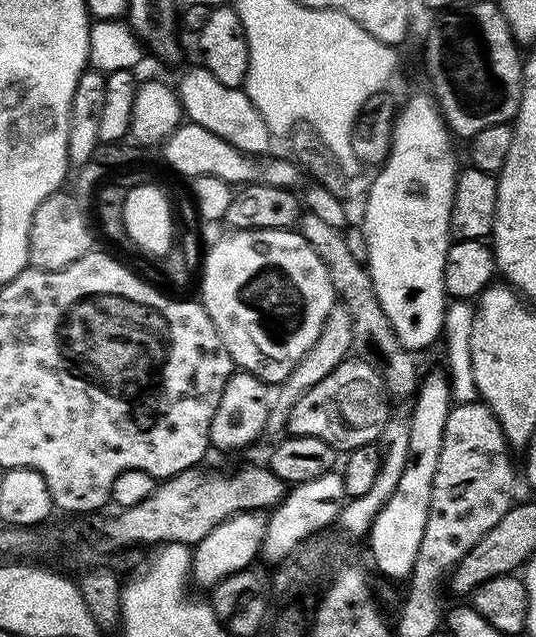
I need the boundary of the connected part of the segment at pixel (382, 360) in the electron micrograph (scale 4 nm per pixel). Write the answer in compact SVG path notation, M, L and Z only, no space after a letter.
M303 212L300 218L300 232L312 247L312 251L320 255L320 263L324 263L332 279L337 300L346 306L348 315L352 315L353 356L376 370L382 380L382 386L386 389L387 398L413 398L420 384L420 372L418 373L418 365L414 362L415 354L405 349L400 339L396 339L396 331L392 331L388 315L384 315L384 307L380 307L380 299L376 299L376 287L370 278L369 268L351 256L343 230L323 223L317 215Z

